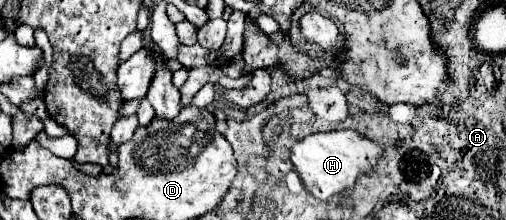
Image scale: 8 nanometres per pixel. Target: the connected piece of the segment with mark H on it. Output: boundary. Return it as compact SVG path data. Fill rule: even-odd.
M333 130L333 132L317 132L309 134L303 140L291 146L291 164L299 172L299 178L305 190L317 200L327 200L335 194L341 194L347 188L353 188L355 180L361 174L367 174L377 164L381 156L381 146L361 136L355 130Z

